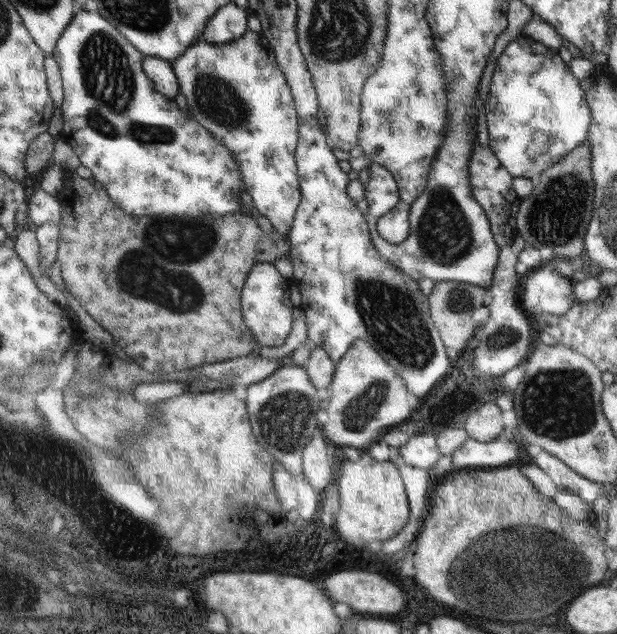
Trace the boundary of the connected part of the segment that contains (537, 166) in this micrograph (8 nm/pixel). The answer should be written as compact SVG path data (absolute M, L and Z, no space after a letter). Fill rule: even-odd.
M520 34L505 46L495 65L487 104L484 105L488 146L513 176L535 180L545 169L556 165L587 141L592 122L591 106L584 97L579 79L569 72L567 64L559 58L559 52L544 44L537 46L537 41L525 34Z

